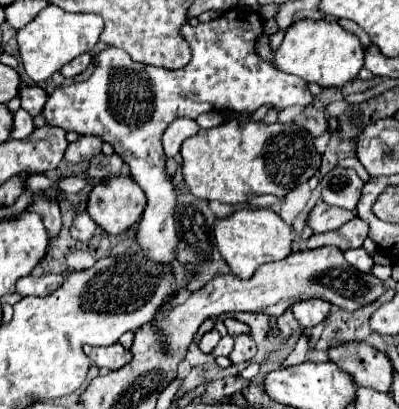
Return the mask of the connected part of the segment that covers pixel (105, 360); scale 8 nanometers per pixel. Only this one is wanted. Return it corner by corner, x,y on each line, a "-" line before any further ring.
119,342
117,344
111,344
111,346
99,346
99,348
85,346
83,352
101,370
117,370
117,368
125,366
131,360
131,352
125,350

